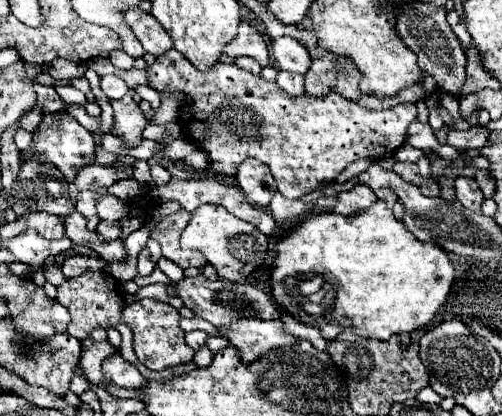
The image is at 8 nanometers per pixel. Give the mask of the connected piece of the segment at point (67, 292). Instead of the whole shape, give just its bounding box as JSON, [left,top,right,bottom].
[56,271,124,341]

